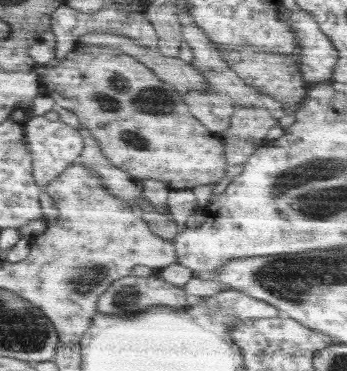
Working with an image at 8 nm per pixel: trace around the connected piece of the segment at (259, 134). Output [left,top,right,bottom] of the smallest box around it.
[218,105,280,144]

